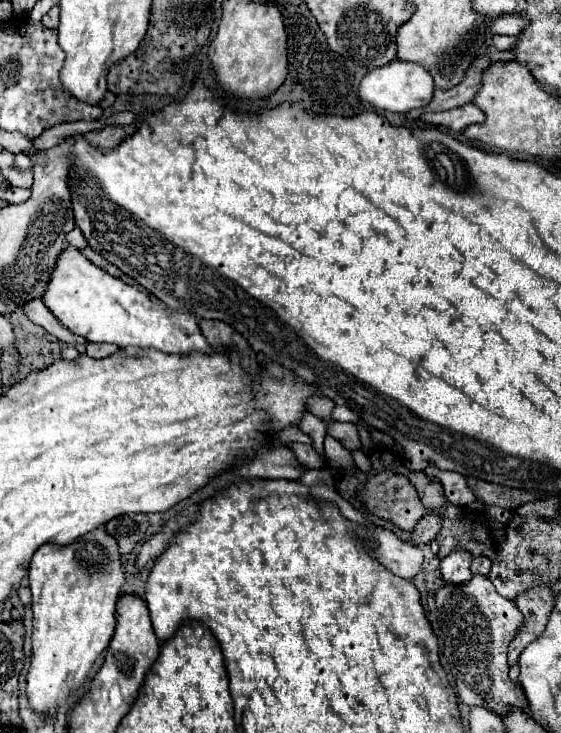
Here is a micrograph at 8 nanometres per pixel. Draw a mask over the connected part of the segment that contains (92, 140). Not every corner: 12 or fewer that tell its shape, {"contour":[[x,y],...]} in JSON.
{"contour":[[107,126],[87,132],[89,144],[113,148],[125,138],[123,128]]}

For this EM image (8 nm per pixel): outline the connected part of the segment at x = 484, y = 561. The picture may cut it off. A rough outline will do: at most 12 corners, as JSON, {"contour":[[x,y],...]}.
{"contour":[[475,558],[471,564],[473,574],[489,576],[491,560]]}

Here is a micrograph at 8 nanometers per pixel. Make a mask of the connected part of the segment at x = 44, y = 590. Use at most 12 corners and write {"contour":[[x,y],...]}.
{"contour":[[97,528],[29,568],[29,704],[55,714],[115,630],[125,582]]}

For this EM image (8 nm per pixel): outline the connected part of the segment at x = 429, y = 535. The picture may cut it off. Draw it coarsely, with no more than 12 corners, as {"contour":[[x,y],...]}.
{"contour":[[437,514],[417,522],[411,536],[401,536],[413,544],[429,544],[441,528]]}

